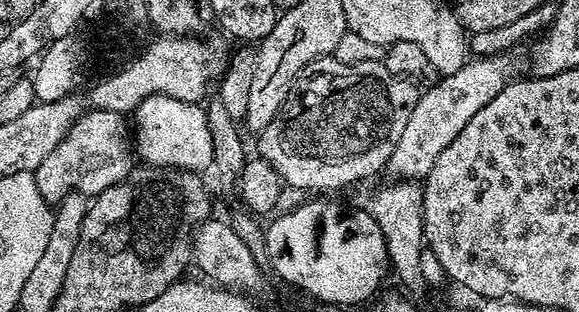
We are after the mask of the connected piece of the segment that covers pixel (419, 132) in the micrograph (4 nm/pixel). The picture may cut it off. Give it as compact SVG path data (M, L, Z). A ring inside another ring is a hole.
M521 49L504 51L491 57L470 58L459 69L450 75L442 75L436 83L430 83L417 96L417 104L407 119L395 150L386 163L386 174L403 181L421 181L431 173L435 161L439 161L439 153L463 133L463 125L487 105L508 83L512 83L524 71L527 55Z

